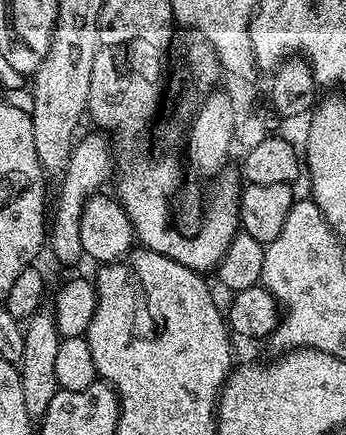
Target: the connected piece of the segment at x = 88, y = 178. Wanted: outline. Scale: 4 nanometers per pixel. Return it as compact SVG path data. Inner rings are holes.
M98 130L91 131L91 136L86 136L82 141L70 149L70 158L66 171L61 173L62 186L58 192L58 209L53 209L52 223L48 228L48 248L54 251L54 256L62 264L78 264L84 260L84 253L80 246L80 218L91 196L101 193L102 188L111 180L116 172L114 156L110 153L110 144L105 140L103 133Z

